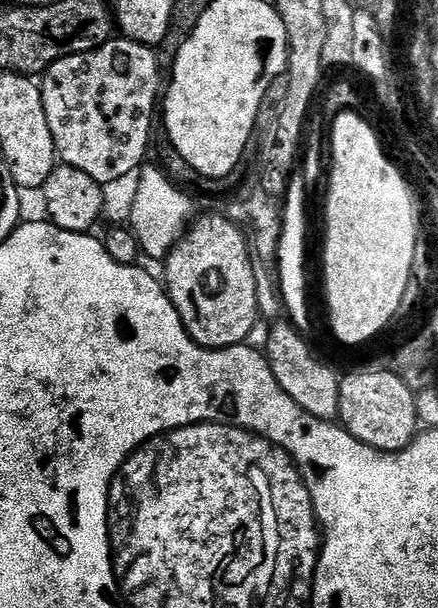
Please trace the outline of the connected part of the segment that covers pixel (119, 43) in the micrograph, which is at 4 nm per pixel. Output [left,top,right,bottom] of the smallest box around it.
[40,36,163,184]

